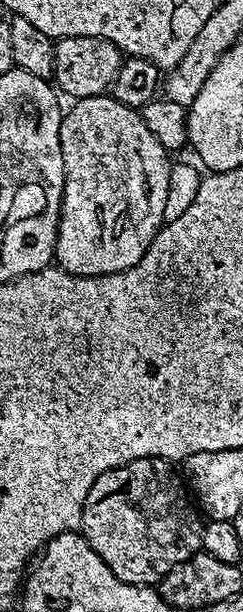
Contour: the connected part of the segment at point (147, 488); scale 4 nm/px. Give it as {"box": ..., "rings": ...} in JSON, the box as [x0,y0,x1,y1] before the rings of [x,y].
{"box":[79,458,202,586],"rings":[[[139,458],[99,474],[99,478],[95,478],[95,486],[91,486],[91,494],[87,494],[79,531],[91,550],[95,550],[95,554],[107,562],[111,574],[115,574],[115,578],[125,584],[156,586],[164,576],[171,574],[171,570],[175,570],[175,566],[187,562],[196,552],[202,551],[202,513],[195,507],[190,493],[183,490],[178,469],[173,468],[176,467],[168,460]]]}

